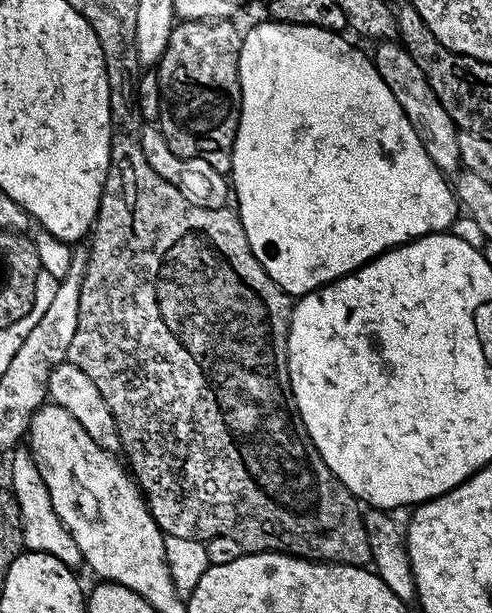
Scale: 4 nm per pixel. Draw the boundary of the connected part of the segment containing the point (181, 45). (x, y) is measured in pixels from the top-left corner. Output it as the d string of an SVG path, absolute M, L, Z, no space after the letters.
M188 19L185 21L175 22L168 45L164 49L162 59L158 62L158 100L160 101L160 109L156 120L157 126L162 132L164 141L168 145L168 149L172 149L172 153L176 153L185 159L199 159L200 161L208 161L208 165L212 165L212 169L226 173L229 172L232 165L232 153L234 152L234 142L236 141L236 133L238 132L238 122L242 116L242 86L240 85L240 73L238 66L240 65L240 49L242 48L243 32L238 31L237 22L228 19Z

